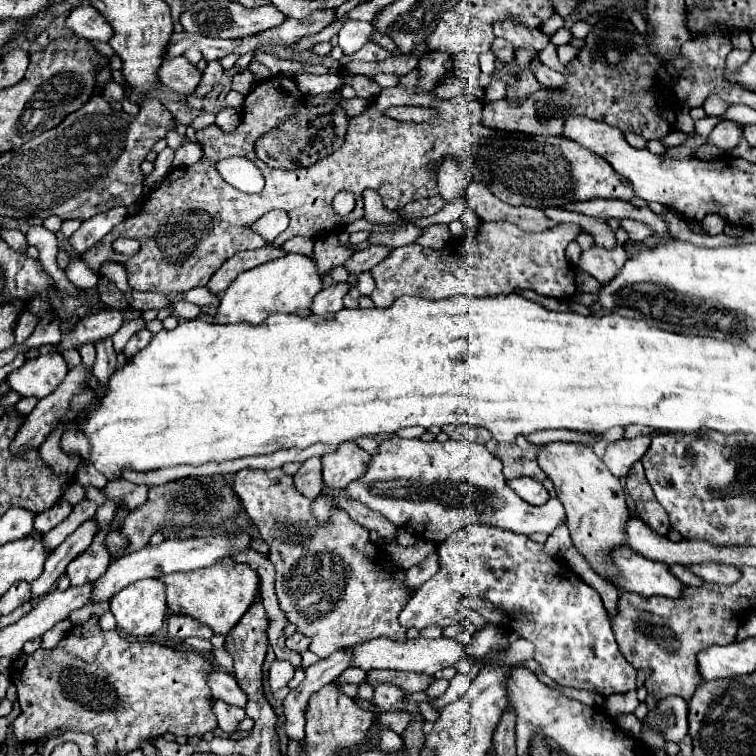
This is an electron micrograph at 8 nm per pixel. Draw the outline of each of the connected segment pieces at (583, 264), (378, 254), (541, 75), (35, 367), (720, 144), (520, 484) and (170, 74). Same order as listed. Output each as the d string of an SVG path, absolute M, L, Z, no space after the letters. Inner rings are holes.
M593 246L581 254L579 268L589 272L591 276L595 276L605 286L619 274L619 270L627 262L627 258L629 258L629 254L623 246L615 246L611 250Z
M371 246L367 250L357 250L347 262L345 266L349 268L351 274L361 274L365 270L371 270L375 264L379 264L383 258L387 258L387 254L391 254L391 246Z
M535 58L533 62L535 62L535 78L539 80L539 84L543 88L549 88L549 90L563 90L565 88L565 84L567 84L565 76L557 74L551 68L547 68L545 64L541 64L539 58Z
M59 352L41 354L35 360L27 360L19 370L7 376L7 384L21 396L49 396L65 378L67 364Z
M721 120L711 130L711 134L707 136L707 144L713 144L713 146L725 150L725 152L731 152L737 146L739 138L741 138L739 126L735 122L731 122L731 120Z
M515 478L509 482L509 486L529 504L533 506L541 506L549 500L549 492L543 488L541 482L533 480L533 478Z
M187 58L165 60L159 68L159 78L167 88L177 92L179 96L193 94L201 84L201 72Z

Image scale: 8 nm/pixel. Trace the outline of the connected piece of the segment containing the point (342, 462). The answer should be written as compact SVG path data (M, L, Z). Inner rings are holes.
M339 444L335 454L327 454L323 460L323 482L325 486L345 488L355 478L361 478L371 462L371 456L357 444Z

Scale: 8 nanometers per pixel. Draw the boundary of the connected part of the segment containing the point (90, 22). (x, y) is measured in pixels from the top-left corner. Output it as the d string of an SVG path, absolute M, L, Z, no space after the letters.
M77 6L67 18L67 26L73 30L73 34L87 40L109 42L113 36L111 24L93 6Z

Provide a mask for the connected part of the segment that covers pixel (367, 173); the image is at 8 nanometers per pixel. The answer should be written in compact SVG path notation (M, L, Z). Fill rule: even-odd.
M413 70L401 78L399 86L383 88L361 116L349 120L347 142L337 152L317 160L309 168L299 170L275 170L255 156L253 140L287 120L293 114L293 106L297 106L301 100L301 92L293 78L271 76L269 82L259 82L255 90L245 96L245 114L235 132L225 134L215 124L197 132L197 138L205 148L205 154L199 160L201 168L189 166L171 170L161 186L147 194L147 202L141 206L139 214L127 216L99 244L83 252L79 258L97 276L101 274L101 266L105 262L123 264L127 270L127 282L137 292L187 292L191 288L205 286L219 266L233 254L267 246L267 242L251 230L251 224L265 212L285 210L291 218L289 228L273 240L273 246L283 246L283 242L293 236L319 238L333 232L333 228L339 224L349 224L365 216L361 196L365 188L375 188L387 210L401 210L411 200L437 196L437 172L431 170L429 164L455 154L473 182L487 184L499 200L511 206L565 206L573 200L591 198L615 198L631 202L635 198L631 186L627 186L627 180L619 178L619 174L615 174L615 170L611 170L603 158L595 158L595 154L583 150L583 146L559 136L527 138L523 134L487 130L479 122L483 110L479 100L469 96L437 100L433 92L417 94L417 78L419 72ZM391 106L425 106L437 110L439 116L419 124L397 122L384 114ZM229 156L249 158L265 174L265 190L259 194L243 194L227 184L219 176L215 162ZM343 190L353 192L357 202L355 210L347 216L333 212L333 196ZM117 236L139 240L141 252L135 256L113 252L111 242Z

